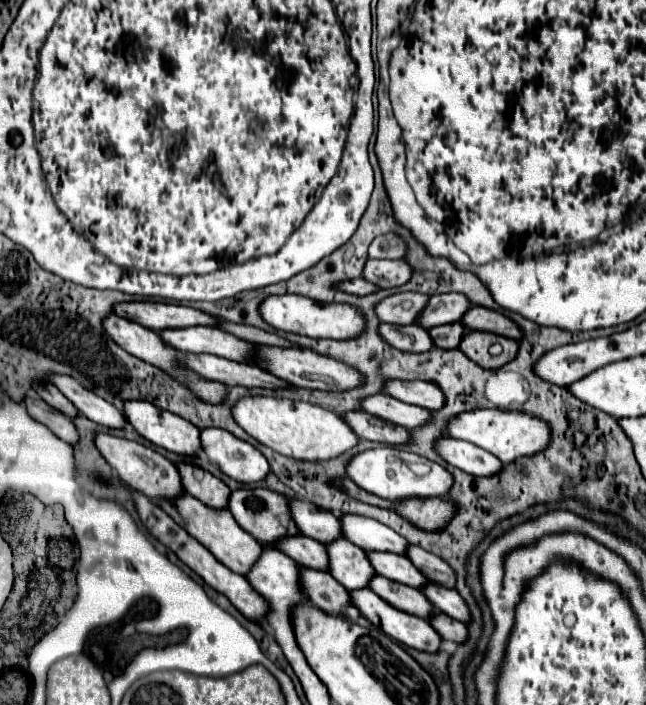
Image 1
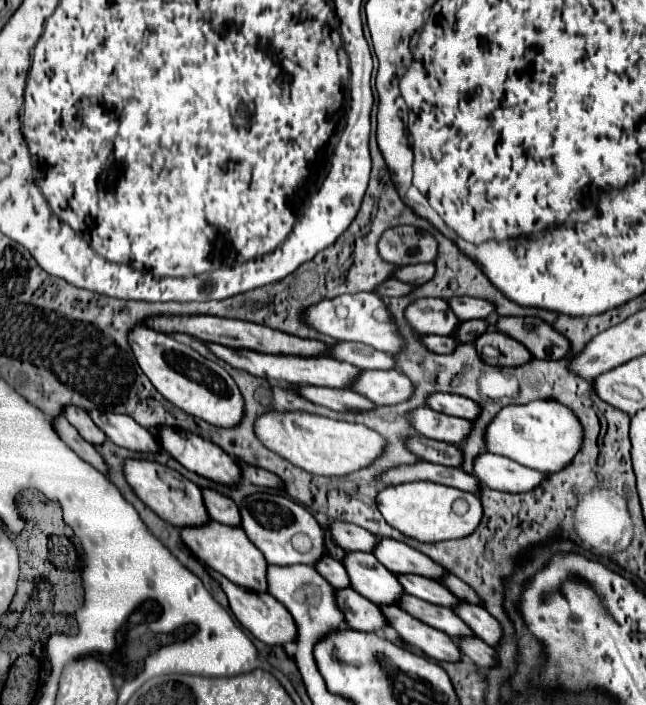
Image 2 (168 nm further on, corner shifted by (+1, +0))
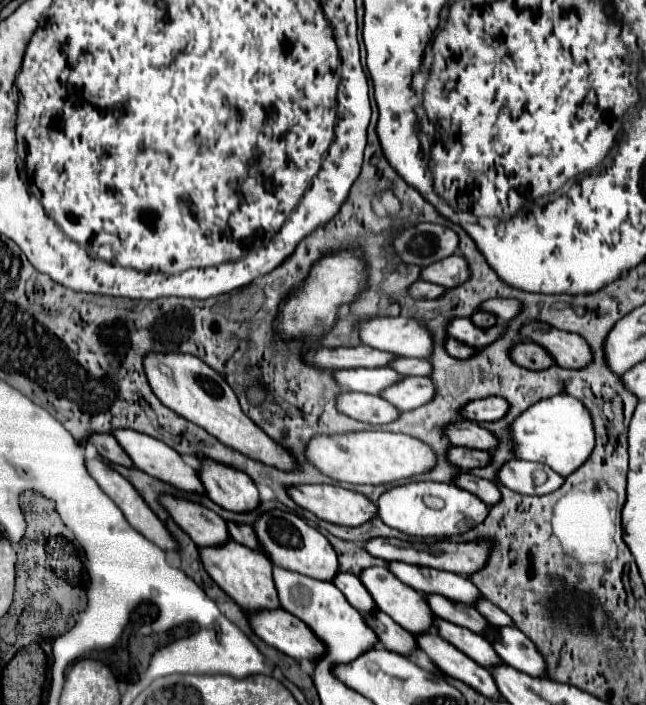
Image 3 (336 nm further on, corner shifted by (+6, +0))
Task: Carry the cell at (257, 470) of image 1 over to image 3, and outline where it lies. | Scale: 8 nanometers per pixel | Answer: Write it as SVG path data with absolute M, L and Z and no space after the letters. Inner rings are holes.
M298 485L290 487L290 497L318 519L344 525L358 527L372 521L378 513L376 503L366 495L336 487L336 485Z

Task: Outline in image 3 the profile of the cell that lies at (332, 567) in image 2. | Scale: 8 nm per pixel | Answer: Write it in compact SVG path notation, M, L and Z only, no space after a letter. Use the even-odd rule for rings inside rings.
M338 573L334 577L334 585L344 593L344 597L348 599L348 603L358 609L360 613L368 615L378 611L378 607L374 605L374 599L370 599L370 593L366 593L366 587L362 585L362 581L352 575L352 573Z

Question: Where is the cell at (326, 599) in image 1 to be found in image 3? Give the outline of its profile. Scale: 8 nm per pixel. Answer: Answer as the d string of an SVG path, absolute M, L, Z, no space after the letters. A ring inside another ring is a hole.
M372 613L364 617L366 623L376 631L380 643L398 655L412 655L418 649L416 637L402 629L398 623L394 623L386 613Z

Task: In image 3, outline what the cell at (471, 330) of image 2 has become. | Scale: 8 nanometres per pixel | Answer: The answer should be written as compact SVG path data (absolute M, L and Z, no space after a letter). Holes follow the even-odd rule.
M476 311L472 315L472 321L474 321L476 327L482 327L482 329L488 329L488 327L492 327L492 325L498 323L498 319L492 313L486 313L486 311Z

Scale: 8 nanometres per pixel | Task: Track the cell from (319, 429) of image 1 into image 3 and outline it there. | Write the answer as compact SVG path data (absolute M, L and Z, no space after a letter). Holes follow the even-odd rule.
M358 431L332 437L314 437L306 449L306 455L312 465L316 465L330 479L360 485L394 483L400 479L428 473L436 467L436 455L426 443L410 435L390 431Z

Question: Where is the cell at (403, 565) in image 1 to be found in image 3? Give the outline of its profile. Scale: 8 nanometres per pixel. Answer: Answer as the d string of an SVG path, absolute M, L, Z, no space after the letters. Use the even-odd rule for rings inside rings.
M432 595L432 597L426 597L430 609L434 611L436 617L440 619L446 619L454 625L460 625L460 627L466 627L482 637L486 637L486 633L490 633L492 625L470 605L462 605L462 603L456 603L456 601L450 601L446 597L440 597L440 595Z

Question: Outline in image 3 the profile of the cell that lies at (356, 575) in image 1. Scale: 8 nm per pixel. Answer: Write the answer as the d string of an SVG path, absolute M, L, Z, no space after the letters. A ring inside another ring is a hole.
M370 567L370 569L364 569L360 573L360 581L366 585L368 593L374 597L378 609L386 615L390 615L398 625L402 625L406 631L414 633L414 635L420 635L420 633L426 633L426 631L432 631L434 629L434 619L436 615L428 609L428 601L424 595L420 595L418 591L410 589L408 585L404 585L402 581L398 581L398 577L394 577L388 569L384 567Z

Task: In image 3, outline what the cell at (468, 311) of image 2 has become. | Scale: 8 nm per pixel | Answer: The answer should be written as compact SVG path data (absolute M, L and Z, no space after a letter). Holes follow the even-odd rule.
M490 299L480 309L494 313L498 321L510 321L522 311L522 303L518 299Z

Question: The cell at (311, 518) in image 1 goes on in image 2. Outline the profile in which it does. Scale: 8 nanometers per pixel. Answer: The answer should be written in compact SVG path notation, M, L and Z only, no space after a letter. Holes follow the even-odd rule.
M331 521L329 525L331 539L345 551L373 551L377 545L377 537L359 525L343 523L343 521Z

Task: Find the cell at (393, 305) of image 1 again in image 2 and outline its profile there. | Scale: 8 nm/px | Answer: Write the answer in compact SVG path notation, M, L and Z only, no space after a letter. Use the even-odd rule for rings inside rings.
M437 297L415 299L405 309L405 319L419 335L451 335L459 325L457 317L449 311L447 301Z

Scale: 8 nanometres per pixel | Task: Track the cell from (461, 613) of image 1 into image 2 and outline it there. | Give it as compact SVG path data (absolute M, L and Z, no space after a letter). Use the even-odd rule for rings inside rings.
M459 601L459 605L455 605L453 613L457 617L463 619L463 623L467 627L471 627L471 631L481 637L483 641L487 641L489 645L497 645L501 639L501 627L499 623L479 605L475 603L467 603L467 601Z

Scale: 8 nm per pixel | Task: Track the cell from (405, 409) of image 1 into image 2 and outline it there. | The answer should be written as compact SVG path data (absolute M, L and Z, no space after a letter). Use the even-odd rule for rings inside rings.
M429 407L411 409L407 413L407 419L419 435L435 439L435 441L453 443L453 445L461 443L471 429L471 421L451 417L451 415L443 415L443 413L431 411Z

